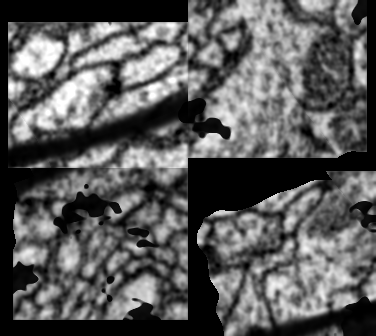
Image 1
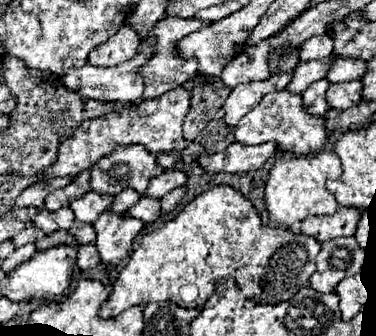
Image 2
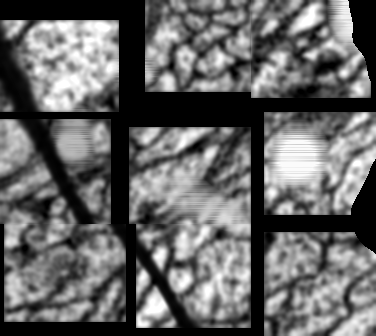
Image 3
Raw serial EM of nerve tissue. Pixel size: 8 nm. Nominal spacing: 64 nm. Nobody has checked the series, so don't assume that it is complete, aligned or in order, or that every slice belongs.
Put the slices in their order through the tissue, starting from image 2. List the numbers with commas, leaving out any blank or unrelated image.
2, 1, 3

